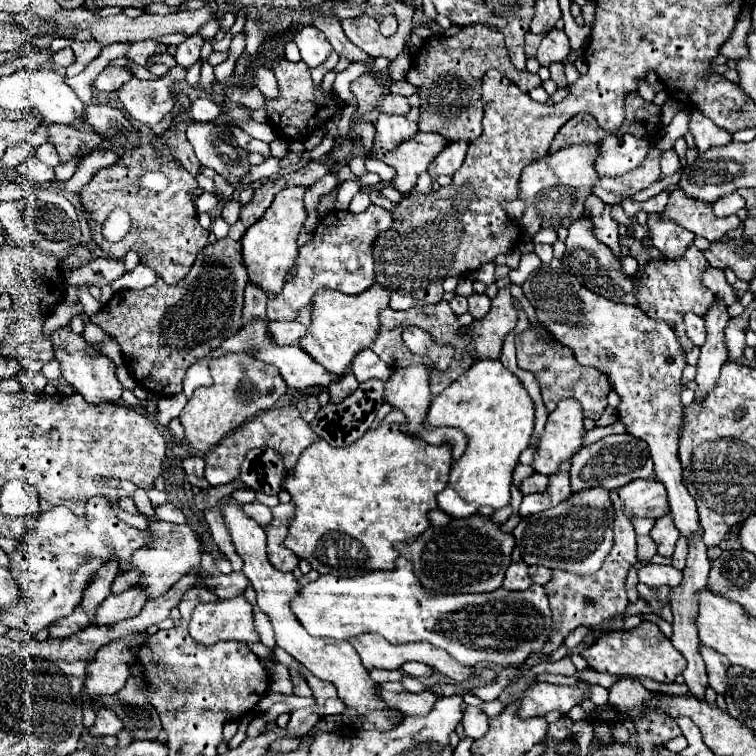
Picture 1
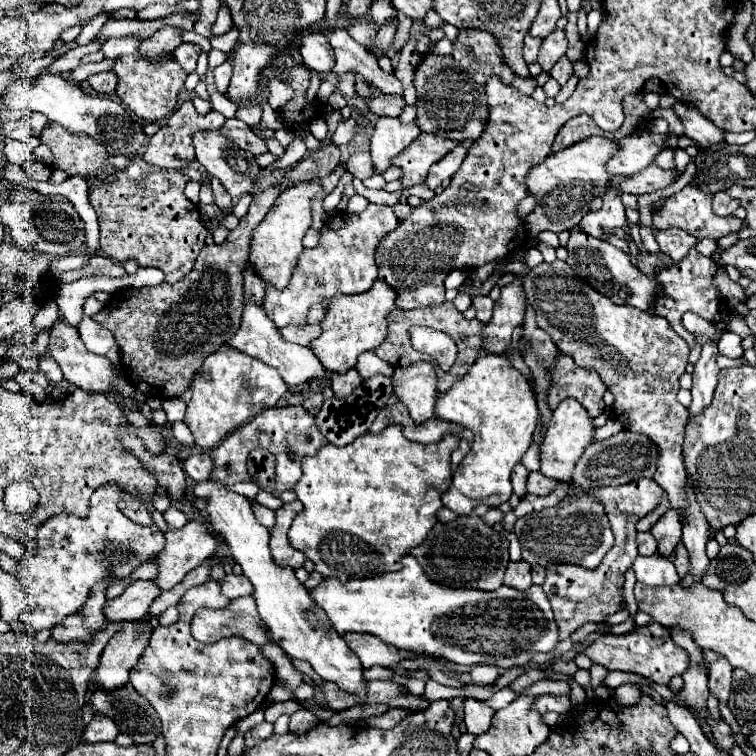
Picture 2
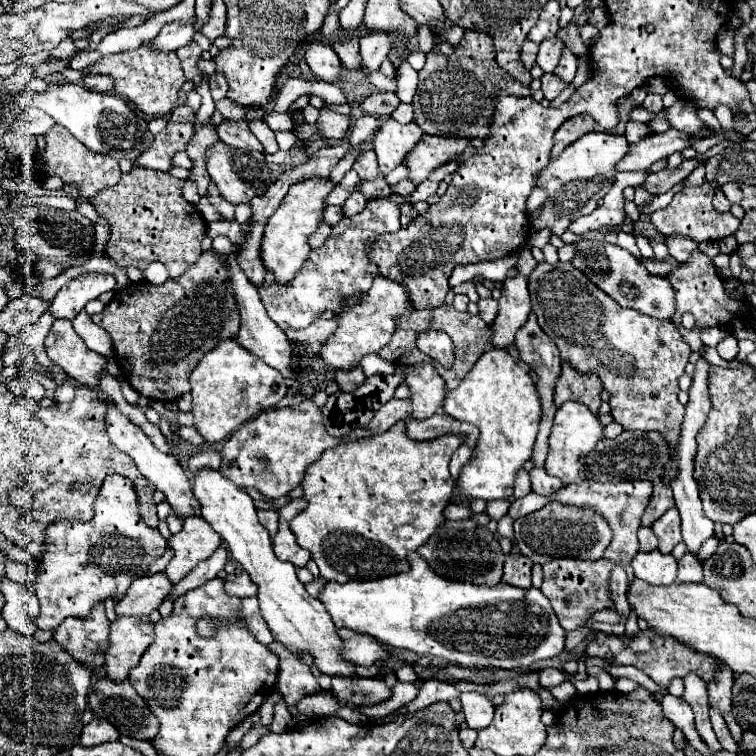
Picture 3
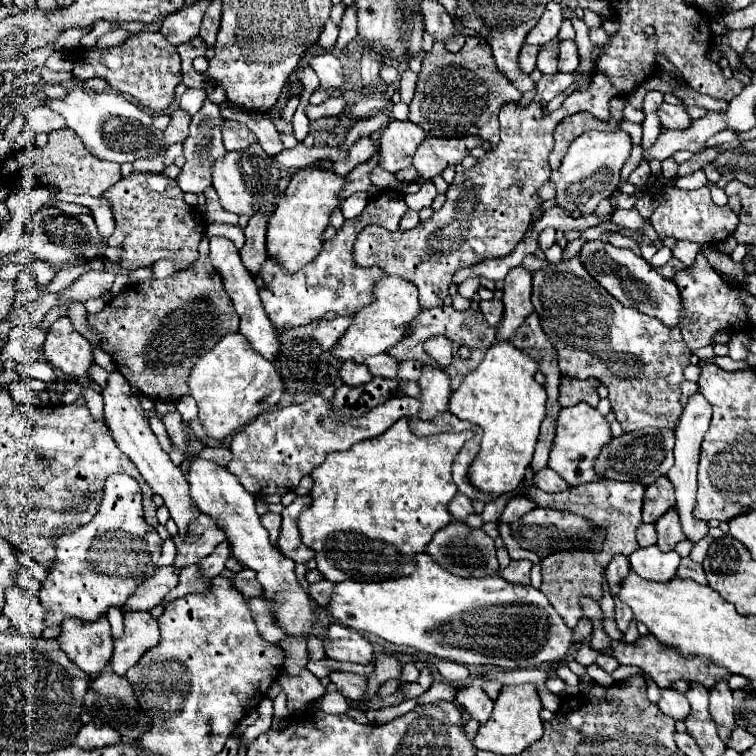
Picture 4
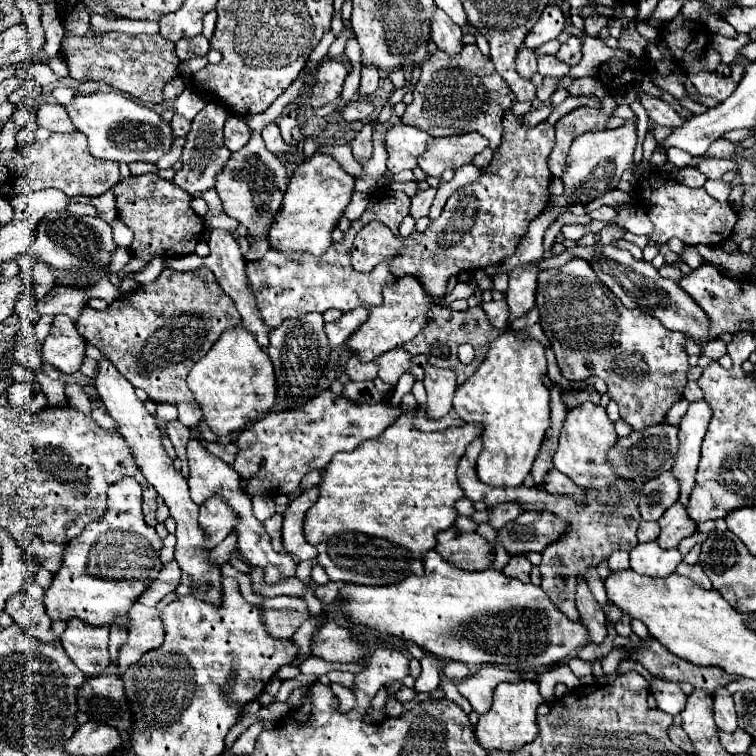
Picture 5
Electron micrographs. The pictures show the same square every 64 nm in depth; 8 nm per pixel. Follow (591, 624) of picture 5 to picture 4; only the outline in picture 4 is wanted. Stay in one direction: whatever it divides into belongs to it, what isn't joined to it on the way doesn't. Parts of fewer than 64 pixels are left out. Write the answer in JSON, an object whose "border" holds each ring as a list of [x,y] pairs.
{"border":[[[584,600],[582,608],[584,608],[584,616],[590,618],[592,624],[594,624],[592,638],[590,638],[590,648],[596,650],[596,652],[614,656],[618,660],[618,664],[634,664],[634,666],[638,666],[640,670],[644,670],[656,682],[658,688],[668,688],[674,680],[686,680],[686,682],[696,680],[696,682],[704,684],[706,688],[712,688],[712,684],[716,684],[718,680],[722,680],[722,678],[728,680],[730,678],[726,668],[720,668],[720,666],[712,664],[710,660],[700,660],[700,656],[696,656],[696,658],[694,656],[688,656],[688,658],[680,656],[680,652],[676,652],[674,648],[664,648],[664,644],[660,644],[656,640],[656,636],[652,636],[652,634],[640,636],[634,644],[628,644],[624,640],[612,640],[612,638],[608,638],[608,634],[602,628],[602,618],[600,618],[602,610],[600,610],[600,606],[596,602],[592,602],[592,600]]]}

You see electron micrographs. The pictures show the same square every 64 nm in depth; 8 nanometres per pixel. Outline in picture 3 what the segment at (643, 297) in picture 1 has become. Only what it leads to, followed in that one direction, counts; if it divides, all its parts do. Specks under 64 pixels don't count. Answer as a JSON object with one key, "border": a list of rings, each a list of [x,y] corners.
{"border":[[[694,250],[692,256],[688,258],[688,262],[678,264],[678,268],[674,268],[666,280],[672,284],[674,294],[676,294],[676,312],[672,316],[672,322],[676,324],[678,332],[682,334],[682,338],[686,338],[688,346],[692,350],[702,350],[702,342],[700,342],[700,328],[694,330],[686,330],[680,324],[680,318],[684,312],[690,312],[696,318],[696,324],[720,324],[720,326],[730,326],[736,318],[738,318],[738,306],[746,310],[746,314],[752,310],[748,306],[744,306],[740,300],[732,300],[732,296],[728,296],[724,292],[724,284],[716,272],[716,266],[712,262],[712,258],[708,258],[706,254],[702,254],[700,250]]]}

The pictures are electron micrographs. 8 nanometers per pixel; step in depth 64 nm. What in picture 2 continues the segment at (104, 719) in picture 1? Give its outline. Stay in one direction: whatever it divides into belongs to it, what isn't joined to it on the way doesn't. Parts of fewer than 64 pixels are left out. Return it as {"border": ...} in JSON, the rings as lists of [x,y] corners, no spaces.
{"border":[[[94,714],[94,720],[84,730],[84,740],[86,742],[106,742],[106,740],[114,740],[118,732],[120,730],[116,728],[116,724],[112,724],[112,720],[108,720],[108,716]]]}

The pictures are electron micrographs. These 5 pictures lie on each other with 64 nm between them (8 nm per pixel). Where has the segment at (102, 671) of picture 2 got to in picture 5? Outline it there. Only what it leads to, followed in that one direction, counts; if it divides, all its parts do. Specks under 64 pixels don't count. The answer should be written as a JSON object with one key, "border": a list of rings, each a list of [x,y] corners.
{"border":[[[134,604],[128,610],[128,640],[118,652],[118,670],[126,672],[130,664],[136,664],[140,656],[148,650],[160,648],[164,642],[164,628],[160,612],[156,608],[146,608],[144,604]]]}

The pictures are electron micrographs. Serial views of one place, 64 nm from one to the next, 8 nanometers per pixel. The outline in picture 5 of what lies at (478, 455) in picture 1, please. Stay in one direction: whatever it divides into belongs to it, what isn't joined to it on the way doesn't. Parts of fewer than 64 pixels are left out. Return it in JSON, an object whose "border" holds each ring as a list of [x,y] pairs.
{"border":[[[502,332],[488,348],[488,354],[480,368],[456,390],[452,408],[464,422],[480,422],[484,426],[484,448],[478,456],[476,474],[480,482],[488,486],[520,486],[524,478],[530,474],[536,452],[540,450],[542,438],[550,424],[550,392],[542,384],[542,376],[546,374],[546,356],[544,348],[536,340],[518,340],[514,332]]]}

